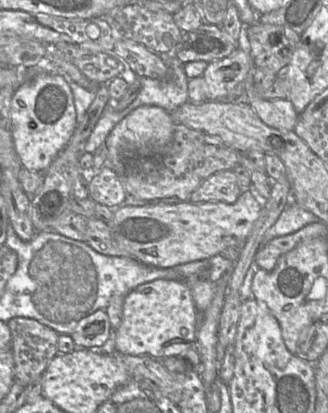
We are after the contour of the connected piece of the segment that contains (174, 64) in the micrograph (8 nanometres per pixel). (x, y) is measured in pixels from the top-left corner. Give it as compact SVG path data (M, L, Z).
M160 56L169 68L167 78L155 80L149 77L139 77L138 90L125 97L131 100L126 107L126 115L142 105L159 106L170 113L189 101L189 78L184 72L185 63L175 56Z

